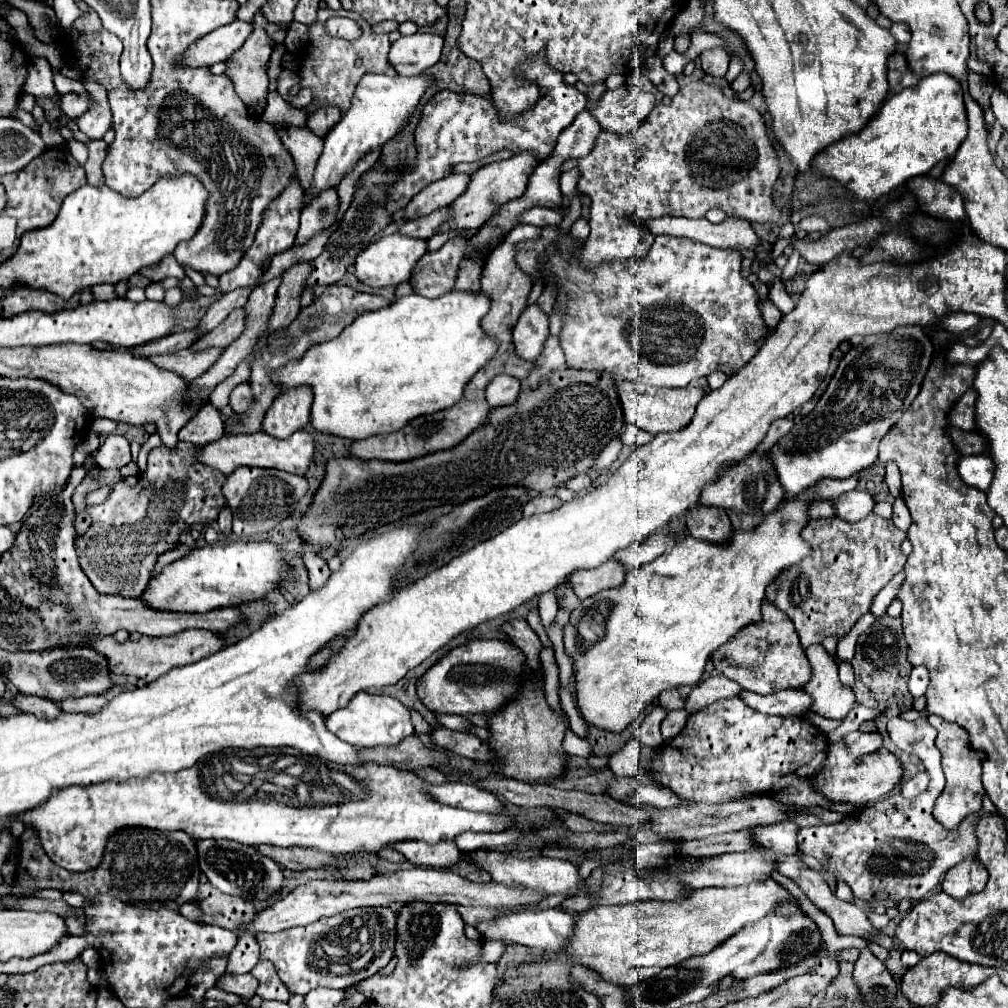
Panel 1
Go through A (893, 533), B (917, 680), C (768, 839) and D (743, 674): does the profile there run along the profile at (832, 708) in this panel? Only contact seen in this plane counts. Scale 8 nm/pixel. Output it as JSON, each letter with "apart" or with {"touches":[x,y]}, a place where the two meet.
{"A":{"touches":[812,645]},"B":"apart","C":"apart","D":{"touches":[809,667]}}

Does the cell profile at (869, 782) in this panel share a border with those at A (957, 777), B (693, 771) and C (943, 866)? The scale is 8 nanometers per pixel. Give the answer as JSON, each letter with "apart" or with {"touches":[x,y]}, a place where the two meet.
{"A":"apart","B":{"touches":[823,763]},"C":{"touches":[881,798]}}

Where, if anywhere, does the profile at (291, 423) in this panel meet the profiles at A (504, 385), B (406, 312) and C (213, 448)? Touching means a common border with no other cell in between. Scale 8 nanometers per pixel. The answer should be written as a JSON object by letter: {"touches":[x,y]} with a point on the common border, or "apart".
{"A":"apart","B":{"touches":[311,393]},"C":{"touches":[278,437]}}

